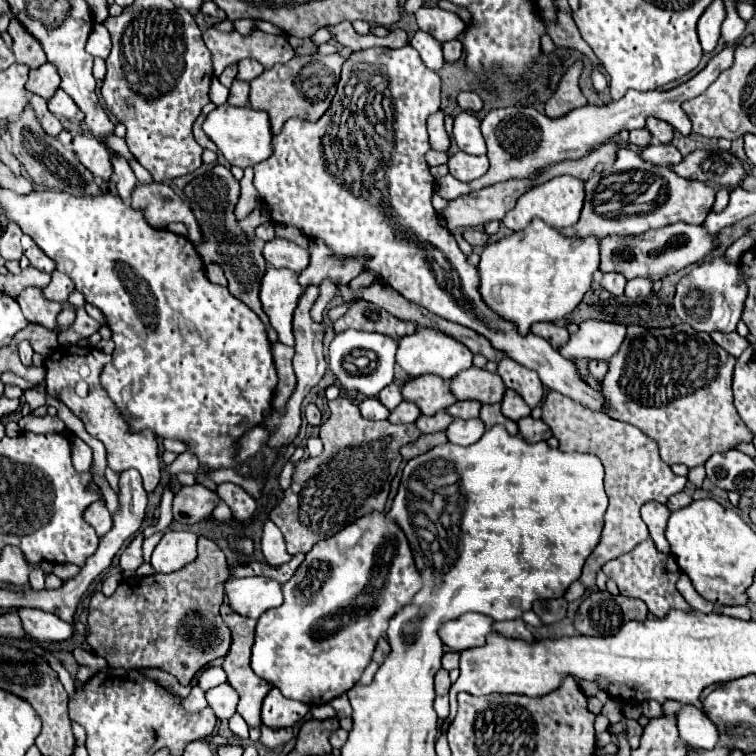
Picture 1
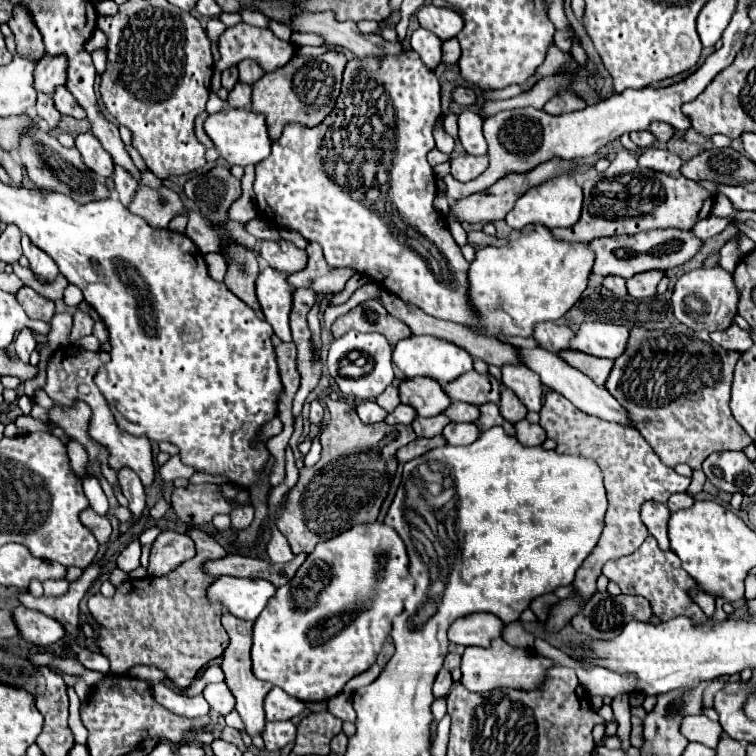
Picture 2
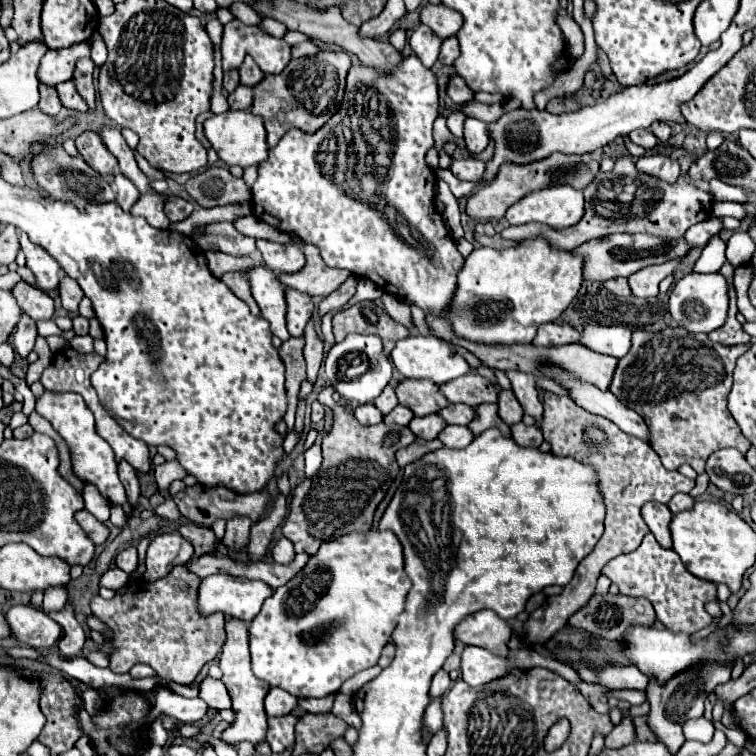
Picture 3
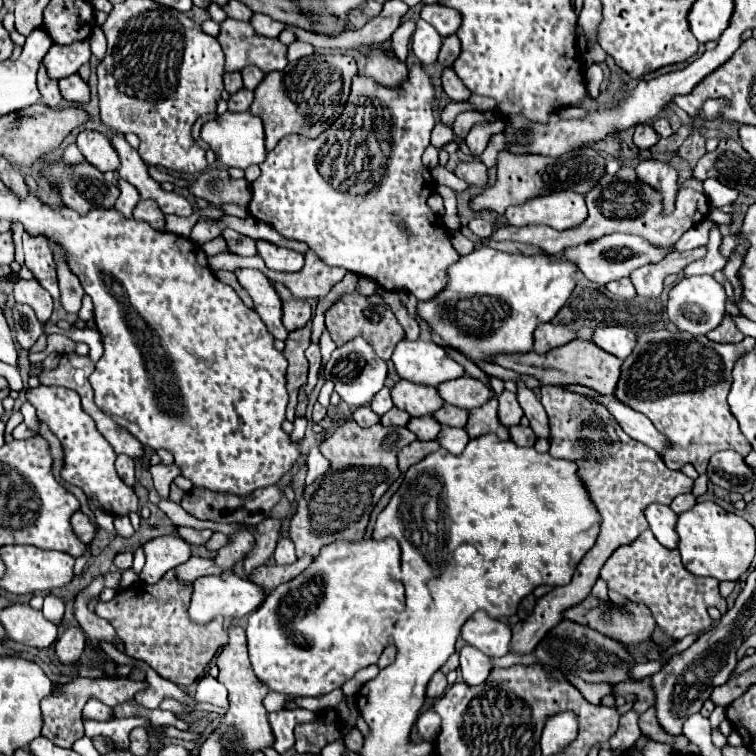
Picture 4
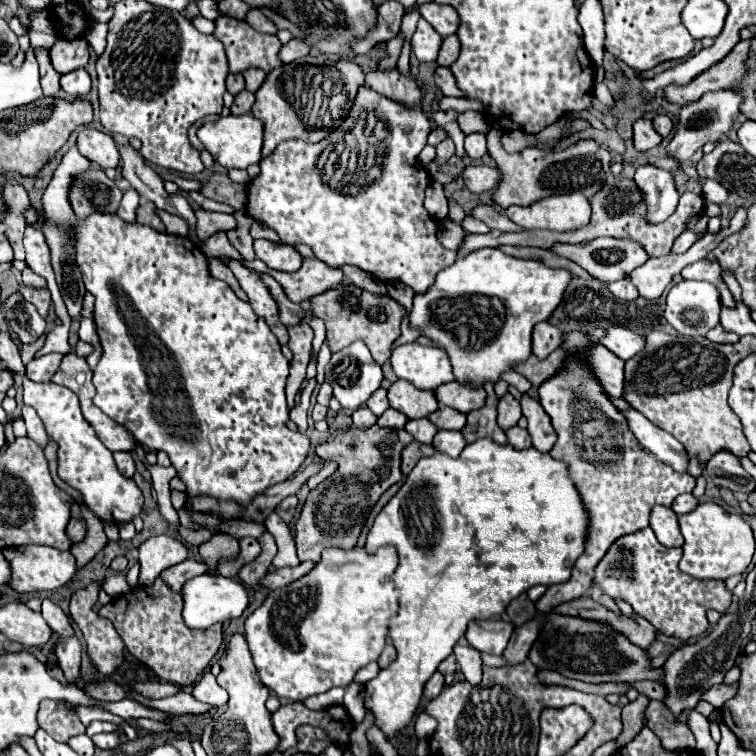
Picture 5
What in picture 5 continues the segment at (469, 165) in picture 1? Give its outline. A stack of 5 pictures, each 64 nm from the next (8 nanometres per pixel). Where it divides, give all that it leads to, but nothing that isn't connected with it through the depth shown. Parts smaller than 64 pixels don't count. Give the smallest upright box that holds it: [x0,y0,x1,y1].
[462,164,500,194]

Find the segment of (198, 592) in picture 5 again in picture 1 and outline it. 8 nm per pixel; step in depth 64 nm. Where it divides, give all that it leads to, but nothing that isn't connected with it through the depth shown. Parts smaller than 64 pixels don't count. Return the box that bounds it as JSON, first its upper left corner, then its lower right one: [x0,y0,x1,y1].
[224,576,282,620]

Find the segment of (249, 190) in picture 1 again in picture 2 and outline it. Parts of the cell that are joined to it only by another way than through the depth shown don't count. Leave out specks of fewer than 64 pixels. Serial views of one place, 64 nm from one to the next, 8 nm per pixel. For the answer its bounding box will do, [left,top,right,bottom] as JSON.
[230,166,256,222]

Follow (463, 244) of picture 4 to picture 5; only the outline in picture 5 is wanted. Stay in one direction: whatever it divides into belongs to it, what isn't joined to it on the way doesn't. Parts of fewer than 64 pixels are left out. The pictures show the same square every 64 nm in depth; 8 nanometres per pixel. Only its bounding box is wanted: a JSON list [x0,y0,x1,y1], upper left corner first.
[438,218,464,250]

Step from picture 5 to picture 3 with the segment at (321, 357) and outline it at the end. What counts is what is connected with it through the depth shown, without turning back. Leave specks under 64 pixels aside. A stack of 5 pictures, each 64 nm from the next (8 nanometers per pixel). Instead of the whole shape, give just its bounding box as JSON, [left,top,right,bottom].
[322,310,338,344]

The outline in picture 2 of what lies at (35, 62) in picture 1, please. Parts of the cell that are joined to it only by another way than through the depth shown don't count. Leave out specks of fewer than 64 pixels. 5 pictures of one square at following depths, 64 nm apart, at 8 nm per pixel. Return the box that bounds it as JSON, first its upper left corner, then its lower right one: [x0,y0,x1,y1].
[8,6,44,62]

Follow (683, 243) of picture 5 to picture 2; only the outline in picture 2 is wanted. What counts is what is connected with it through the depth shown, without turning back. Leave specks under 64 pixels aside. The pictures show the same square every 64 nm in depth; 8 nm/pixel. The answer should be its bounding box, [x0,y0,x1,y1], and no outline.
[694,214,734,240]

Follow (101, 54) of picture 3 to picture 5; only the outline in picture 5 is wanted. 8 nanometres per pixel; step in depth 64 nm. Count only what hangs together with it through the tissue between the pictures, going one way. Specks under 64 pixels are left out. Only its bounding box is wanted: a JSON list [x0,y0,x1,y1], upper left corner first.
[86,24,108,56]

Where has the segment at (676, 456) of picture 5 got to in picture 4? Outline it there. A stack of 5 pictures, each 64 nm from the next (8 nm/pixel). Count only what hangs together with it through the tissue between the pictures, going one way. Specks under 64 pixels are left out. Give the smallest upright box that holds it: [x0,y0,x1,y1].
[592,396,668,454]

